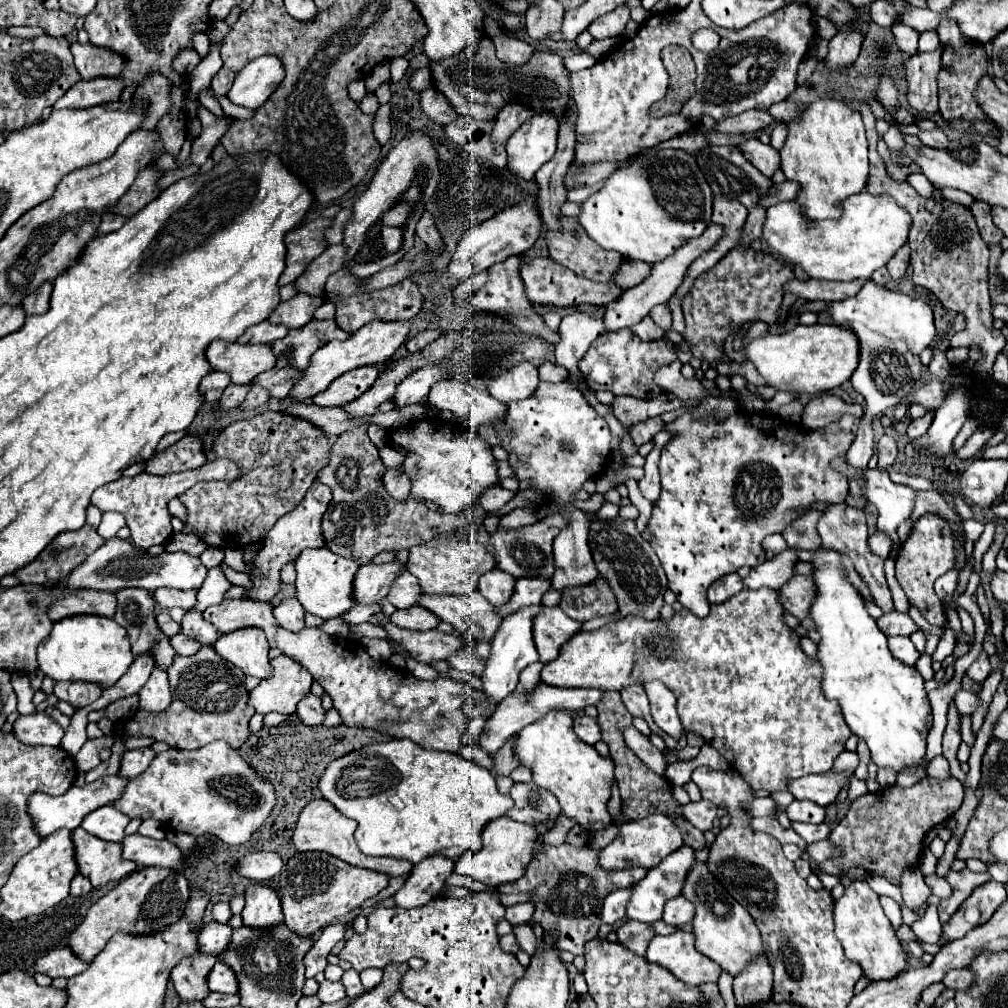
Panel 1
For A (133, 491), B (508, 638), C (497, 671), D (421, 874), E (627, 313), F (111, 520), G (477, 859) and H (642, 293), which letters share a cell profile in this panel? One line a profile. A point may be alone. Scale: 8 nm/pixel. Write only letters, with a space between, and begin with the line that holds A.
A
B C
D
E H
F
G

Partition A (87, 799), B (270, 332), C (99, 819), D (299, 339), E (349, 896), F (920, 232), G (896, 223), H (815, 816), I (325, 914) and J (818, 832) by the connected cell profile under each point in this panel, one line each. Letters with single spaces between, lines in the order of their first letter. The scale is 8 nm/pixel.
A
B
C
D
E I
F
G
H
J

